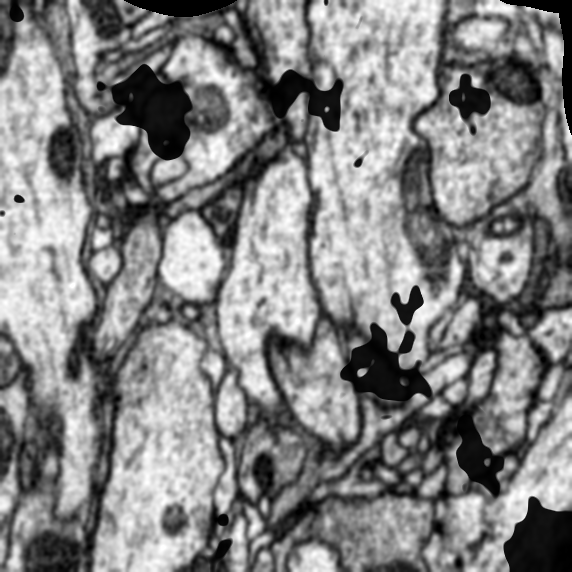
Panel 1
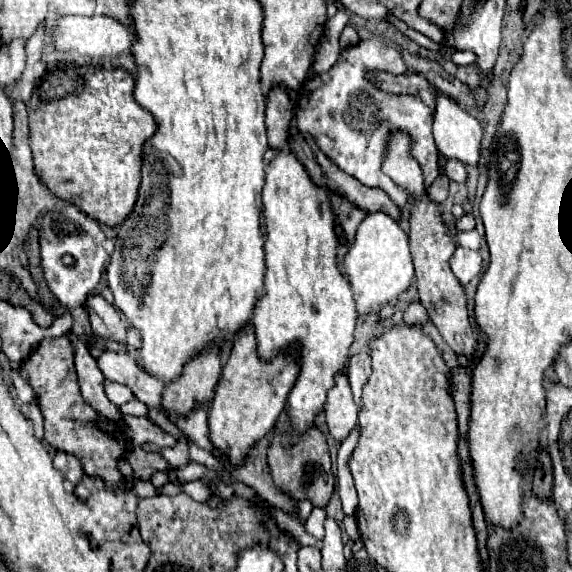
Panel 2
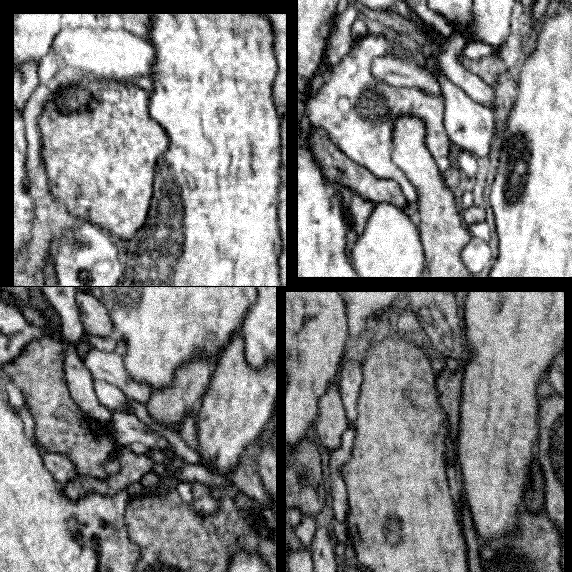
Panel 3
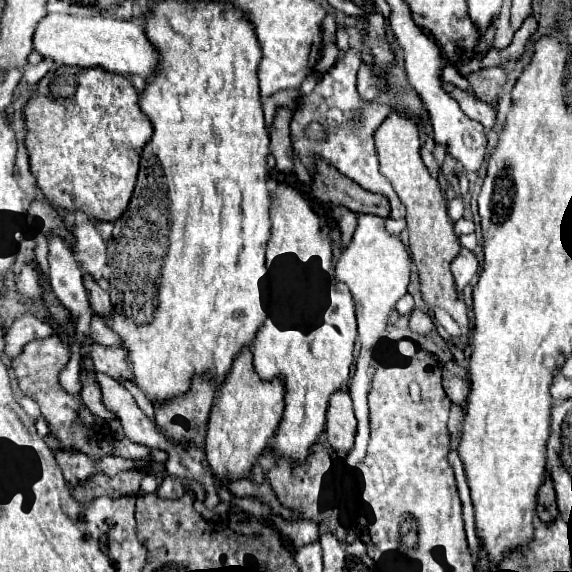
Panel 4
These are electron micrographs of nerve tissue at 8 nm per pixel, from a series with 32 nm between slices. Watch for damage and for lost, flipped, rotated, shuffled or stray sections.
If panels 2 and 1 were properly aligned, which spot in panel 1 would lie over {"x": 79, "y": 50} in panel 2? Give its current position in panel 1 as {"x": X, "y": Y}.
{"x": 492, "y": 50}

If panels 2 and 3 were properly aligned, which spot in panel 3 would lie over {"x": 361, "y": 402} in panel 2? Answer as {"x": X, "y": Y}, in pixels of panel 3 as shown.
{"x": 352, "y": 408}

